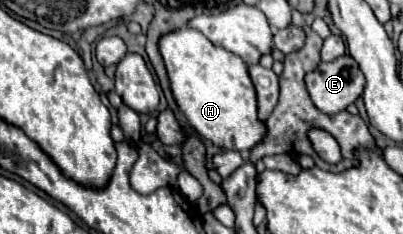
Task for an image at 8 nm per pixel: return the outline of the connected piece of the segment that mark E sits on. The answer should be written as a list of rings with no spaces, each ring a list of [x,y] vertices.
[[[349,54],[335,58],[335,62],[319,62],[319,66],[305,76],[305,86],[315,108],[319,108],[325,114],[337,114],[345,110],[349,104],[353,104],[363,94],[361,70]]]

